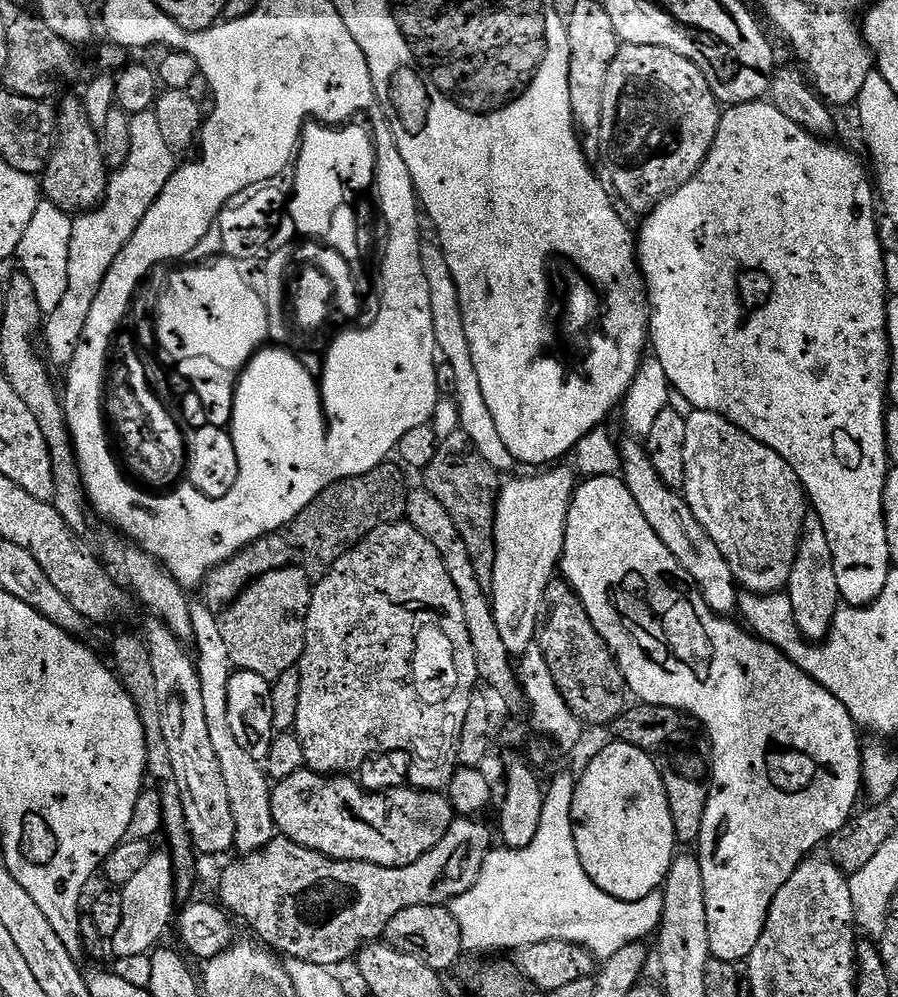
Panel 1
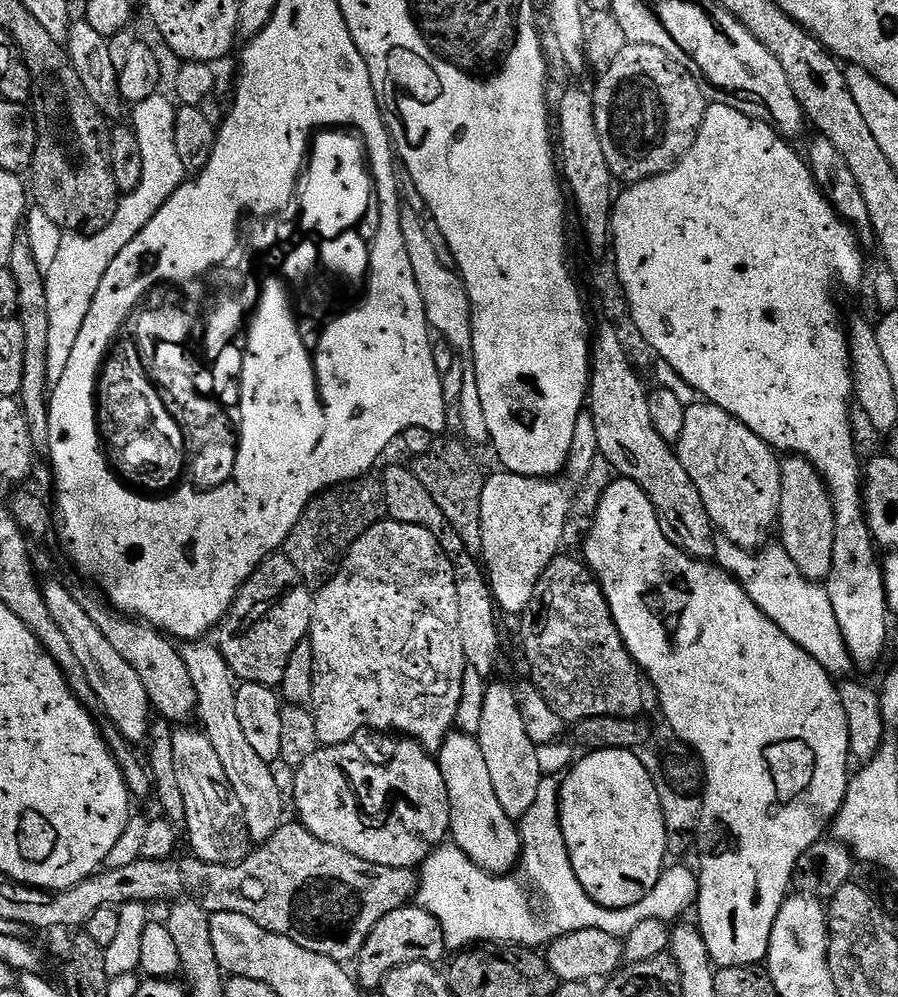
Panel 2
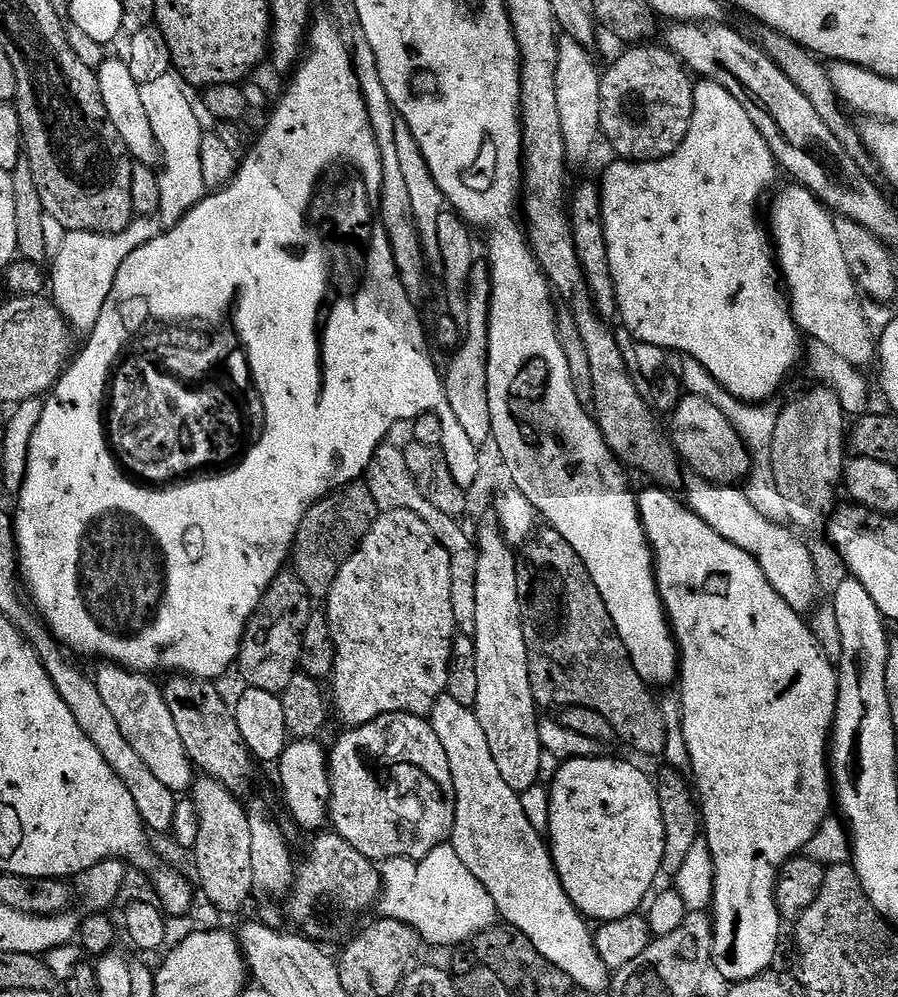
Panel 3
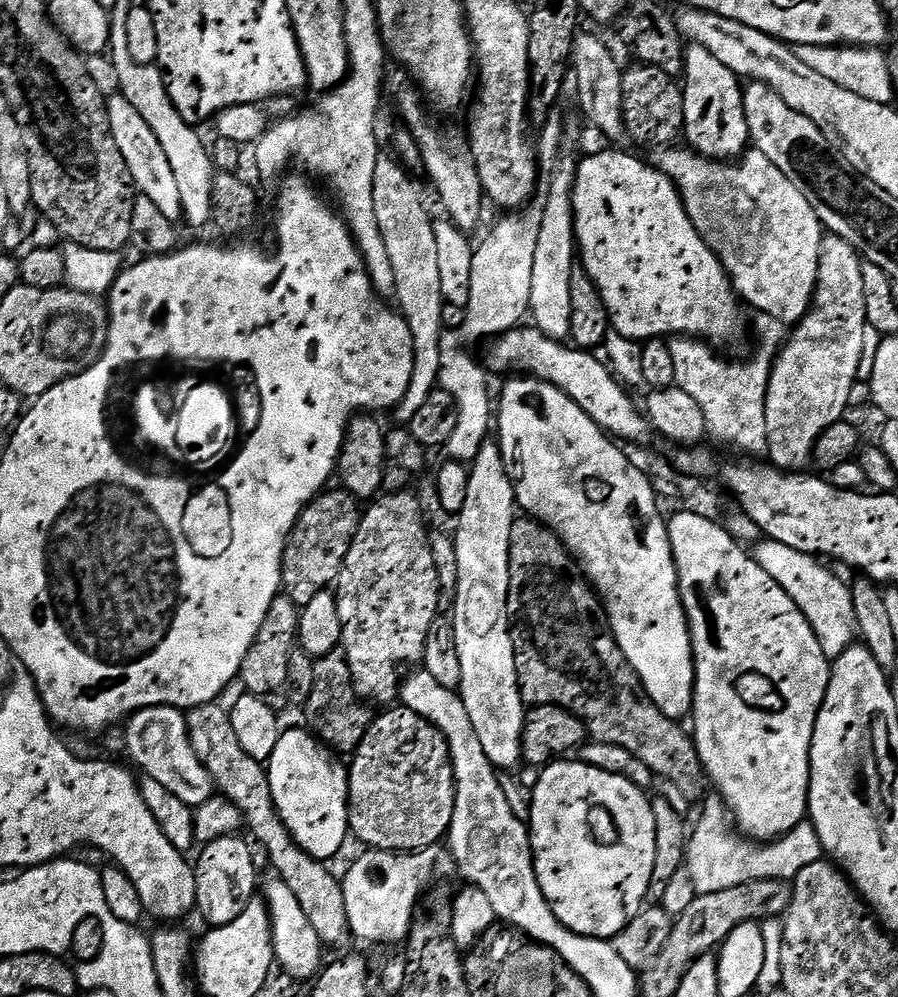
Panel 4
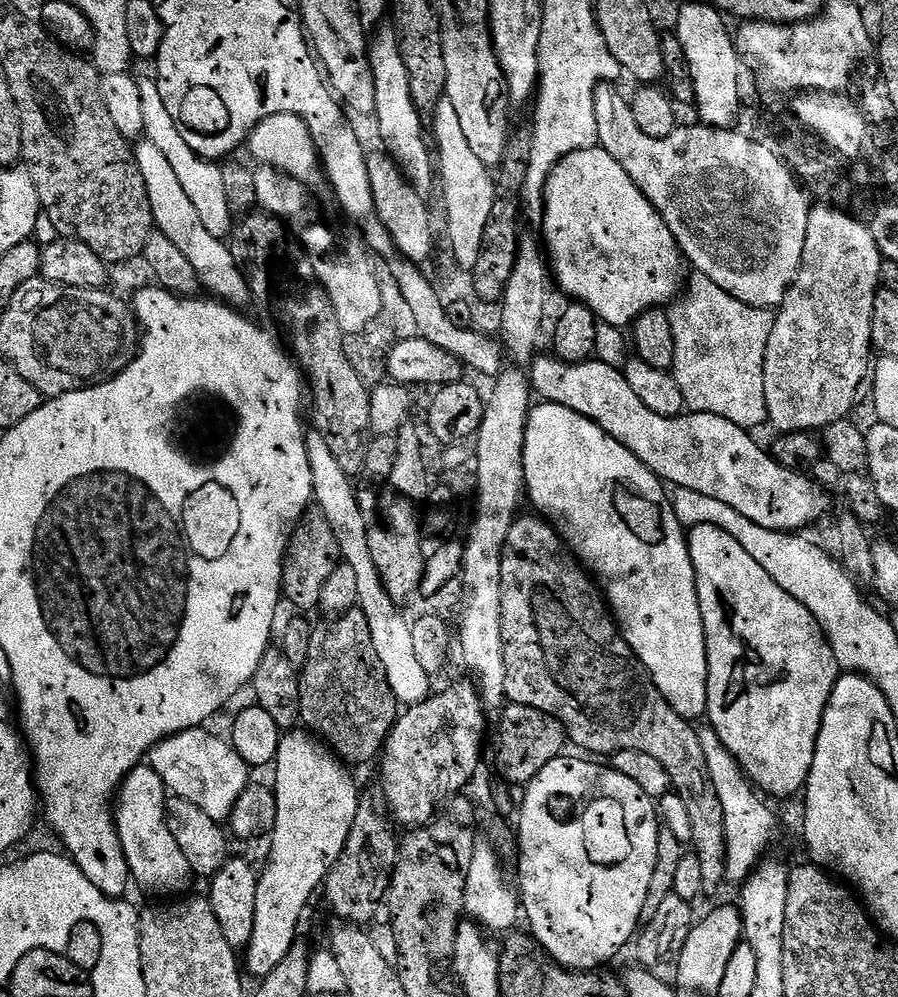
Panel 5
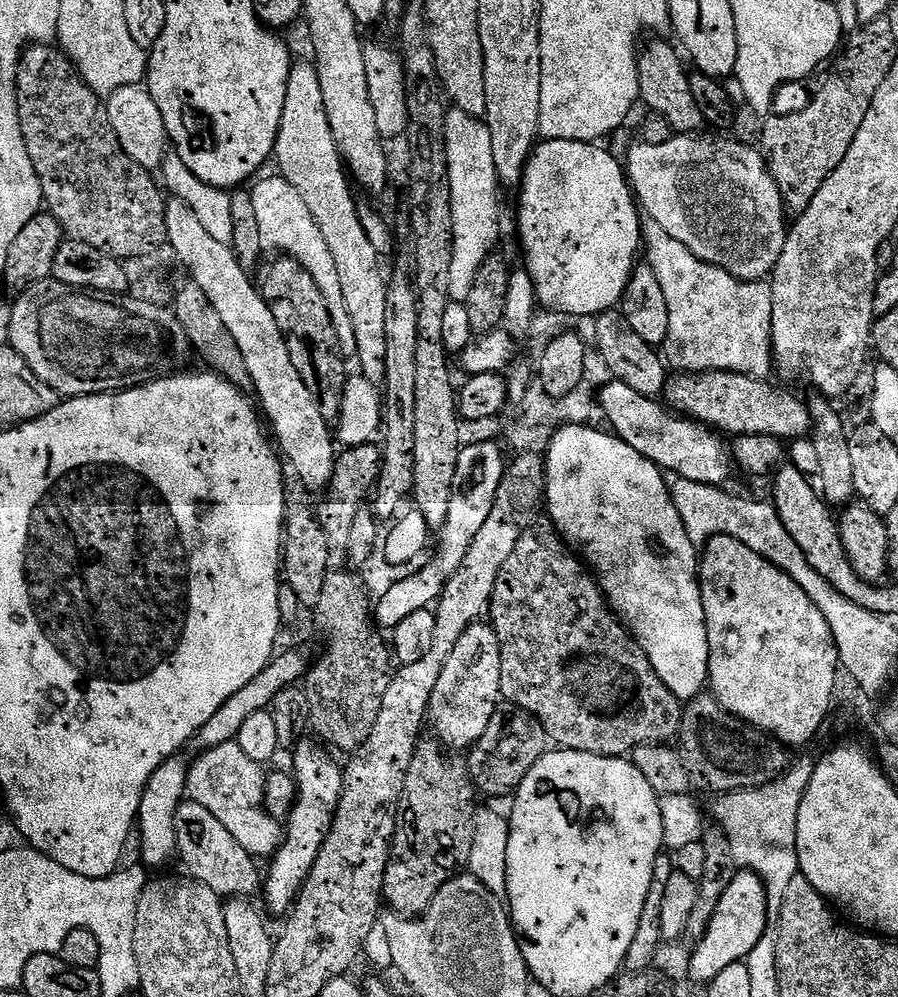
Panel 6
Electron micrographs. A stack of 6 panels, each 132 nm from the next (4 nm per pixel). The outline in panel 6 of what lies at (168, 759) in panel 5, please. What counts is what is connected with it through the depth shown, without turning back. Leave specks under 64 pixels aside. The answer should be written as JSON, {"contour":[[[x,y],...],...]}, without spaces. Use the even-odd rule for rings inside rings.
{"contour":[[[236,743],[209,748],[195,761],[186,773],[187,795],[198,806],[206,806],[230,834],[253,858],[271,857],[282,843],[281,821],[264,811],[264,781],[266,772],[261,765],[250,762]]]}

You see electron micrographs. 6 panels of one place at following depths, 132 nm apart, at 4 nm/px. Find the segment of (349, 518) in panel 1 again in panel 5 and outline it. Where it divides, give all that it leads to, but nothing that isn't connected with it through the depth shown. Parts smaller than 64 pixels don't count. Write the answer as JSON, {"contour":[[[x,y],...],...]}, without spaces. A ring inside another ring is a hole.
{"contour":[[[318,510],[305,512],[288,539],[288,549],[284,551],[284,569],[280,583],[283,599],[289,600],[296,610],[304,614],[311,613],[311,608],[319,609],[322,586],[326,586],[330,574],[334,574],[334,570],[341,562],[338,538],[334,538],[334,530],[330,530],[330,522],[326,522],[326,514]]]}

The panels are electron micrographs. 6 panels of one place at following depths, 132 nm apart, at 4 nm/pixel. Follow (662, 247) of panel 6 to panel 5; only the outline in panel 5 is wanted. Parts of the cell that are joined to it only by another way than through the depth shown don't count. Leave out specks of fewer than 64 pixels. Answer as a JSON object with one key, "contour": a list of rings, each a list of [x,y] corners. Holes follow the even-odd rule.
{"contour":[[[697,272],[687,279],[683,294],[669,305],[667,313],[674,337],[674,362],[670,371],[682,391],[685,407],[691,412],[718,414],[739,428],[756,430],[756,427],[764,426],[768,418],[765,354],[775,313],[771,309],[739,302],[710,278]]]}

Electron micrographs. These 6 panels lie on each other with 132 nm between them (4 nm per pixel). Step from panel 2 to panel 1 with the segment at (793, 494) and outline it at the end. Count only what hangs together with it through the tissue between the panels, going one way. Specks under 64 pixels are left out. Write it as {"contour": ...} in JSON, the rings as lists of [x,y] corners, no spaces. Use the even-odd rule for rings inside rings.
{"contour":[[[809,514],[804,520],[804,529],[800,535],[798,554],[794,558],[786,595],[790,598],[790,606],[794,606],[794,622],[801,636],[813,642],[823,641],[832,629],[832,619],[841,608],[842,601],[838,578],[834,574],[834,554],[830,554],[826,530],[822,530],[822,522],[815,514]]]}

